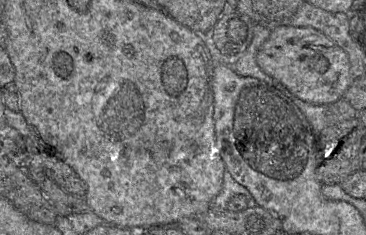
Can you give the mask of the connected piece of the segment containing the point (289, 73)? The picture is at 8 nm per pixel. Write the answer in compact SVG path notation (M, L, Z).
M277 25L257 53L256 62L263 72L283 84L299 99L328 106L344 97L350 85L347 54L320 31L311 27Z

